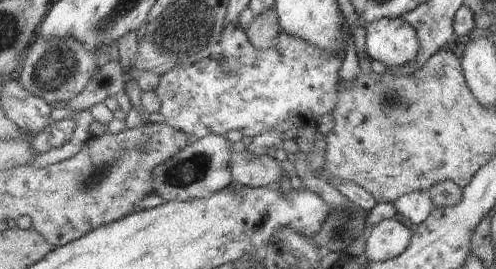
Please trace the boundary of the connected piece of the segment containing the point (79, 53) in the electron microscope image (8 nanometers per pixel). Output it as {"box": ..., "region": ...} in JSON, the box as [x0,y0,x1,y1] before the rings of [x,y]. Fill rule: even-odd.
{"box":[16,38,101,106],"region":[[[41,38],[32,44],[16,78],[32,95],[46,100],[52,106],[58,106],[78,97],[91,83],[101,63],[98,54],[90,52],[76,38]]]}

